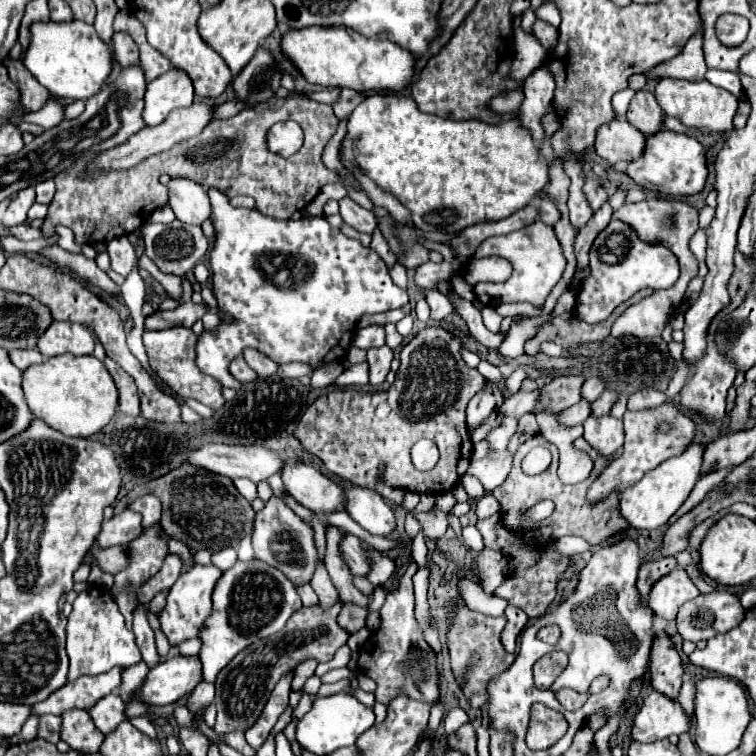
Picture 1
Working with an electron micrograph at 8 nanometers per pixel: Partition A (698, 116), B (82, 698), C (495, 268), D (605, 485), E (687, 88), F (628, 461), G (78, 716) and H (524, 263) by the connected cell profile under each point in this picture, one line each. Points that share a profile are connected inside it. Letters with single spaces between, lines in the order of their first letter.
A E
B
C
D F
G
H

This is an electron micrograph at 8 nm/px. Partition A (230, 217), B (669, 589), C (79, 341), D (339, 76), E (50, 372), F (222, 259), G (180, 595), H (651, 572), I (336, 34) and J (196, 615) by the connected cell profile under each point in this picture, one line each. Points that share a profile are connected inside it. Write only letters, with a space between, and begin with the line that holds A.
A F
B
C
D I
E
G J
H

